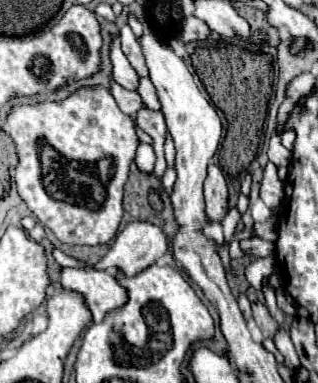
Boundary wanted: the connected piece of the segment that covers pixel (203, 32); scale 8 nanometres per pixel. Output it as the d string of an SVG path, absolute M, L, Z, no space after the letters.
M189 17L189 19L183 19L183 23L181 23L179 39L185 43L205 43L211 37L211 33L213 31L209 29L207 23L203 23L197 17Z

